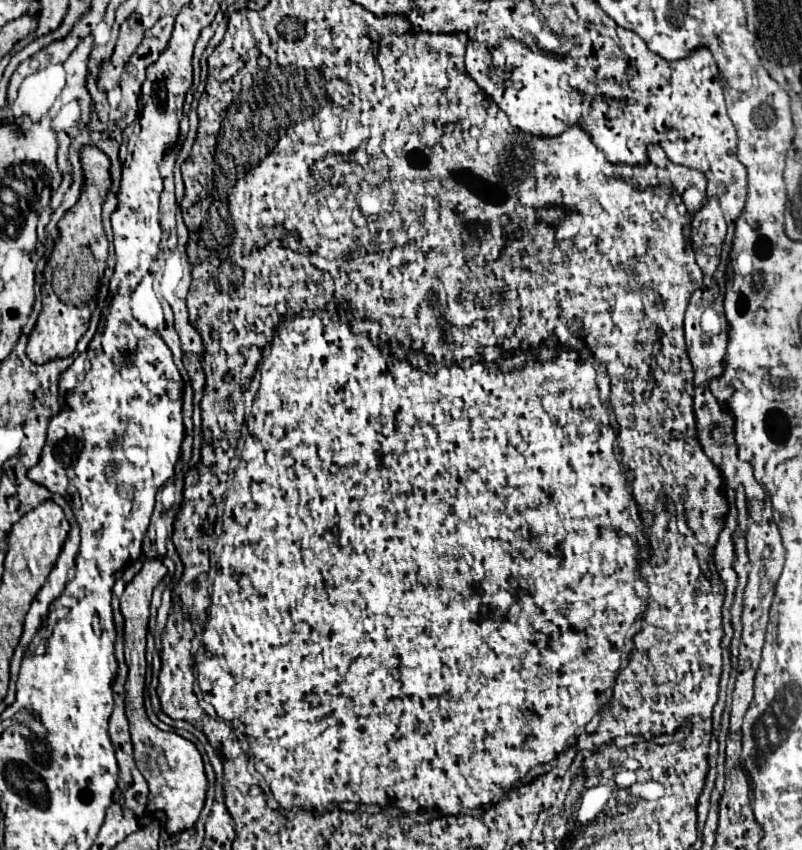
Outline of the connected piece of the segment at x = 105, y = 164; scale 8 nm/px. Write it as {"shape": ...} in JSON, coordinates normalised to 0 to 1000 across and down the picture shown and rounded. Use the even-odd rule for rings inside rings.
{"shape":[[[105,171],[100,175],[100,192],[107,208],[105,222],[100,227],[97,239],[90,246],[85,246],[80,255],[72,260],[75,276],[55,316],[57,331],[52,335],[52,366],[32,406],[32,418],[42,427],[57,427],[62,422],[92,415],[97,399],[105,394],[110,385],[117,349],[122,342],[122,331],[130,324],[132,314],[135,284],[125,251],[127,236],[137,220],[137,187],[122,173]]]}

